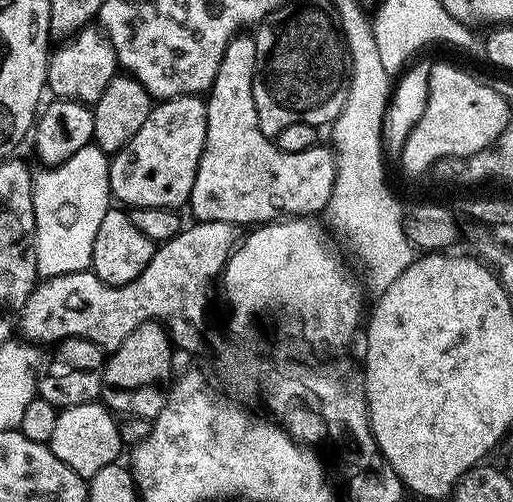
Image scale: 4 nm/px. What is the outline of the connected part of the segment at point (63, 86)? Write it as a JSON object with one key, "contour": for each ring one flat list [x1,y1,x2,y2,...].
{"contour":[[92,26,84,27,79,33,63,41,49,55,47,66,47,91,55,99,72,99,95,104,101,98,106,85,118,72,116,53,103,33]]}

